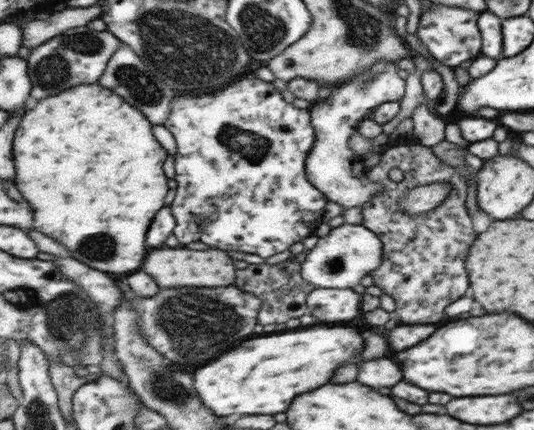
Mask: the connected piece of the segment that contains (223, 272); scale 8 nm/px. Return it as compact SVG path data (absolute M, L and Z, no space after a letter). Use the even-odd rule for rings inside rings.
M166 248L148 254L146 266L142 266L162 288L218 288L236 282L234 260L224 250L188 250L188 248Z

